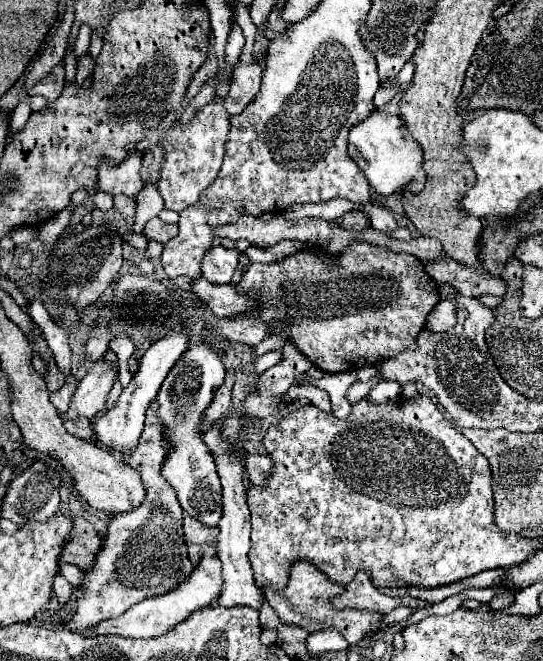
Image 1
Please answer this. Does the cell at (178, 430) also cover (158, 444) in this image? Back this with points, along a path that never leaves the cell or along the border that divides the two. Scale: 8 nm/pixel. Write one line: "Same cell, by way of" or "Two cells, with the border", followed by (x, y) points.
Two cells, with the border (156, 400), (159, 404), (157, 415), (162, 424), (164, 424), (169, 441), (172, 443), (172, 449), (162, 466), (162, 476), (175, 488), (184, 514)

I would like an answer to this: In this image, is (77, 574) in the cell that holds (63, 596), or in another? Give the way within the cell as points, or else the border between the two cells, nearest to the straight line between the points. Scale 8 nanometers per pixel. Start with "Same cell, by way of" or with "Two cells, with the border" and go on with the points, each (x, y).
Two cells, with the border (59, 574), (63, 575), (63, 577), (65, 577), (65, 579), (69, 581), (69, 583), (75, 589)

